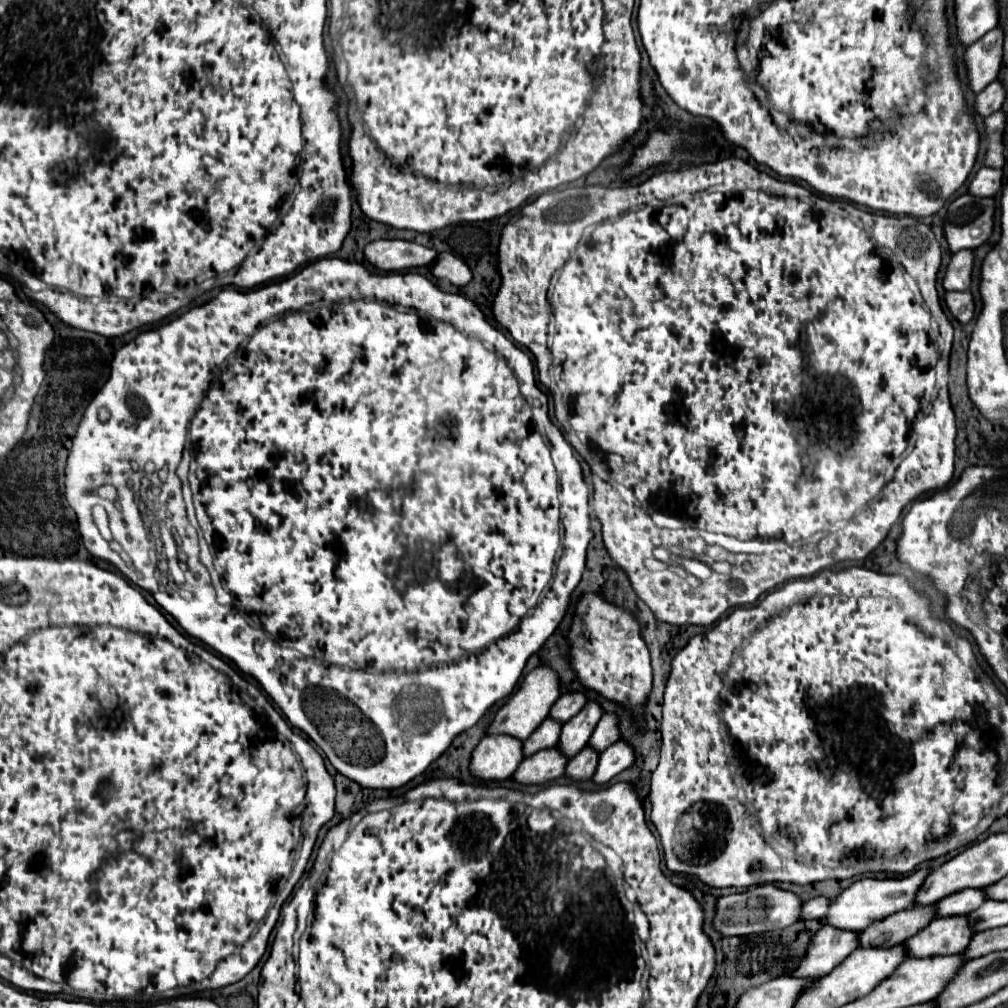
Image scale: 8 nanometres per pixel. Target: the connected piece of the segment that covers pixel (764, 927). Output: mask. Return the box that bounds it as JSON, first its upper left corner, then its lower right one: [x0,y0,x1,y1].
[711,884,801,936]

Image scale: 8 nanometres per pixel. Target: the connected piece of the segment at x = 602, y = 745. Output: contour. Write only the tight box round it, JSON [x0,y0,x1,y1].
[587,714,621,754]

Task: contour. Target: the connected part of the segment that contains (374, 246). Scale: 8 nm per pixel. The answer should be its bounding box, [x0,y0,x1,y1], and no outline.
[365,240,437,272]

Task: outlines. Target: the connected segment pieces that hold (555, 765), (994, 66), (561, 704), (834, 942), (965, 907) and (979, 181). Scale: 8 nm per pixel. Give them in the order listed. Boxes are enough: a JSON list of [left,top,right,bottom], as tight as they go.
[[511,748,567,786],[963,28,1003,94],[549,692,585,722],[787,928,859,978],[933,890,985,920],[969,168,1003,198]]

